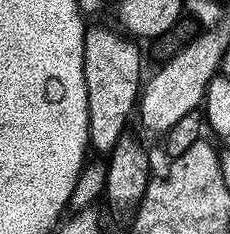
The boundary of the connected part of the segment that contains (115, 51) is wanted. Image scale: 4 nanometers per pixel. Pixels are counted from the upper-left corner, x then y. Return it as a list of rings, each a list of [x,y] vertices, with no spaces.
[[[89,27],[84,40],[84,82],[88,97],[89,147],[106,156],[124,134],[128,116],[133,113],[142,86],[142,58],[131,37],[117,29]]]

